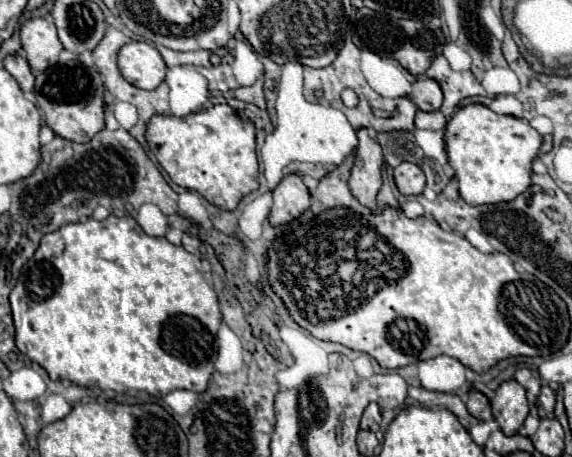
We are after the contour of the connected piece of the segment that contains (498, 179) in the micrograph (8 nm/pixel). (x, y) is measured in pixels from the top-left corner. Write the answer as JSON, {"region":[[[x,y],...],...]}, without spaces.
{"region":[[[482,104],[460,108],[446,126],[448,162],[456,172],[460,196],[472,204],[510,202],[530,188],[532,160],[538,156],[542,136],[524,120],[500,116]]]}

